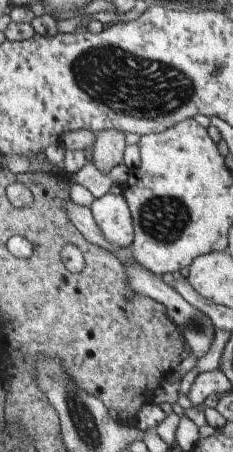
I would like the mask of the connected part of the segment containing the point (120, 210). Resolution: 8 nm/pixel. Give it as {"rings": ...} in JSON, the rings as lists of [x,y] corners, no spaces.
{"rings":[[[107,192],[90,205],[102,236],[115,248],[129,248],[134,238],[132,213],[123,195]]]}

